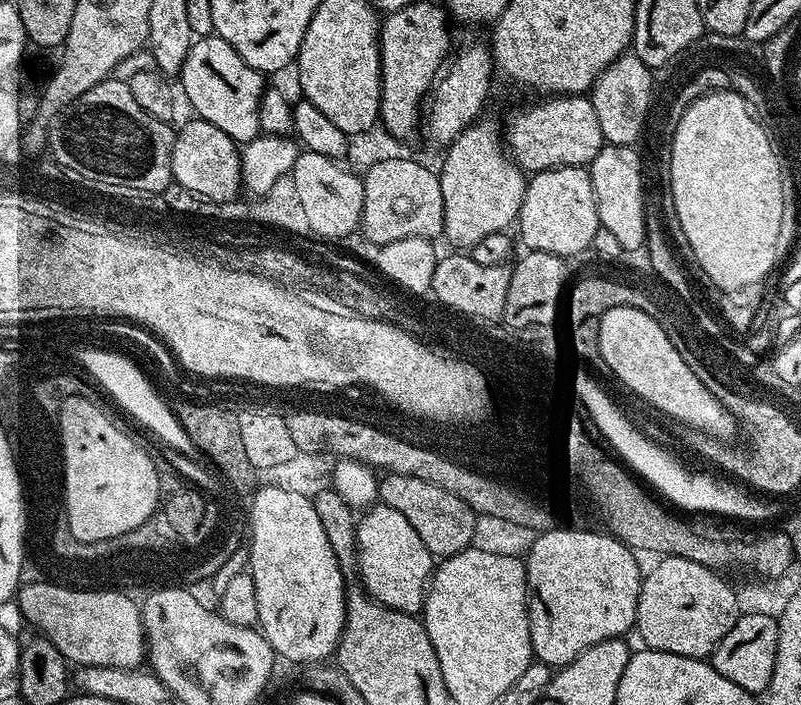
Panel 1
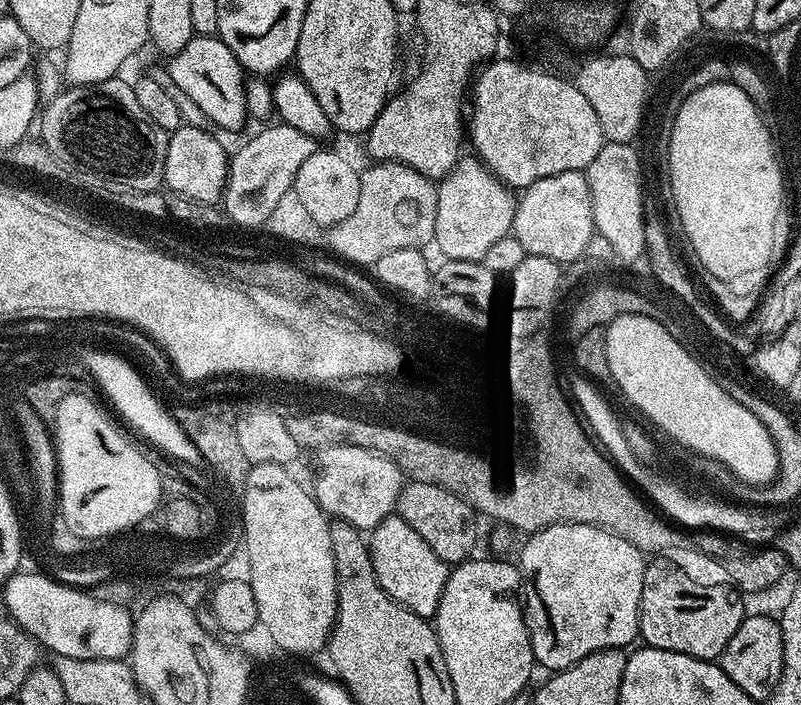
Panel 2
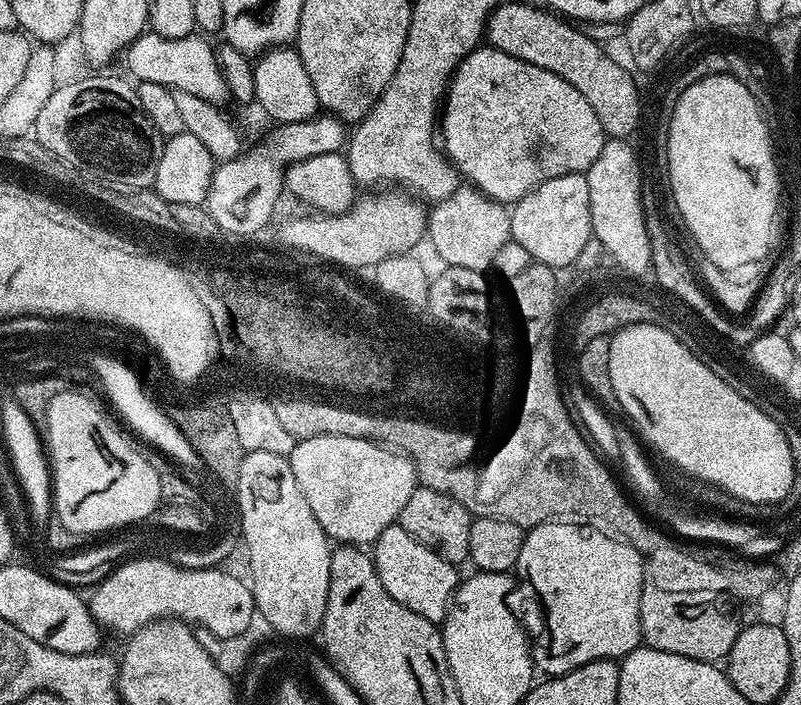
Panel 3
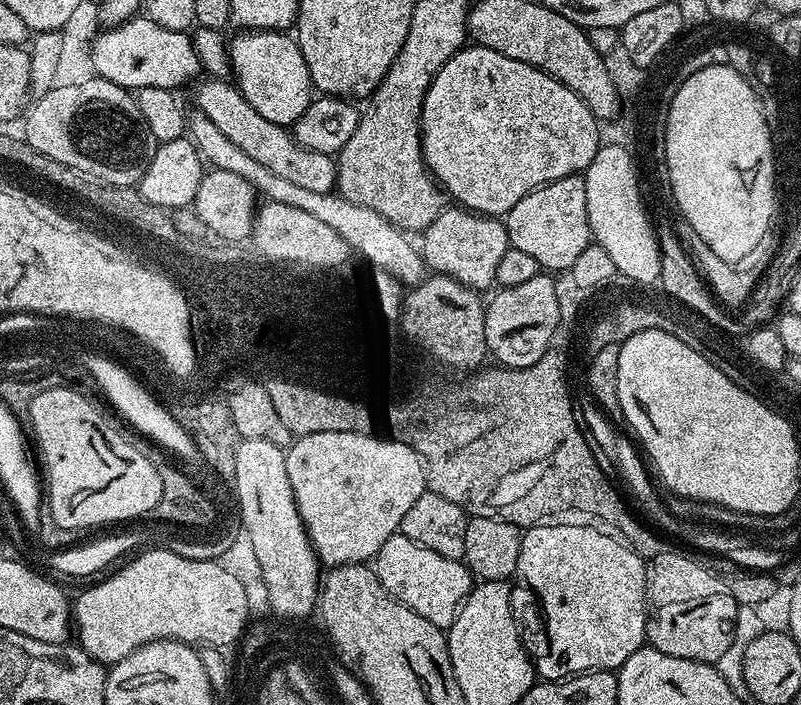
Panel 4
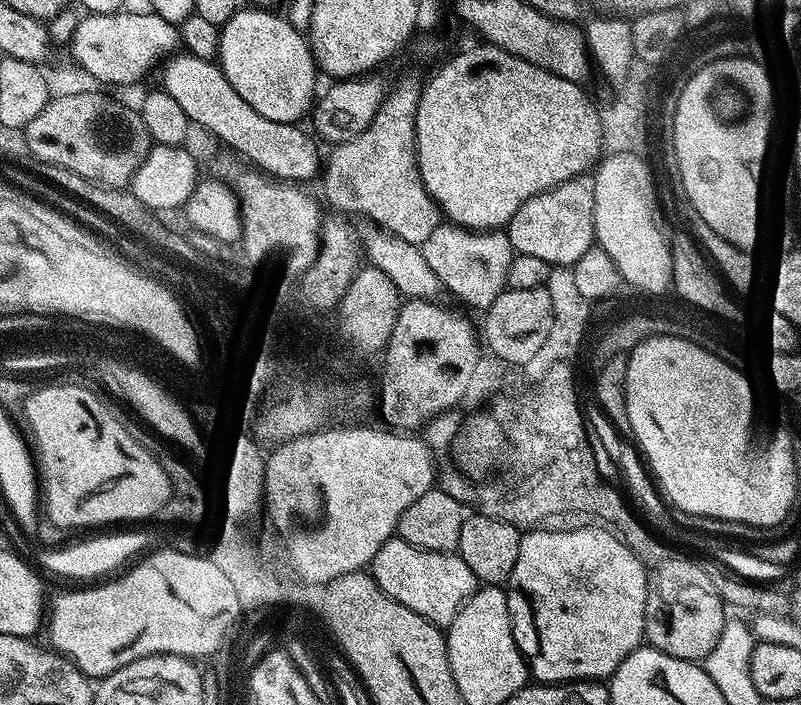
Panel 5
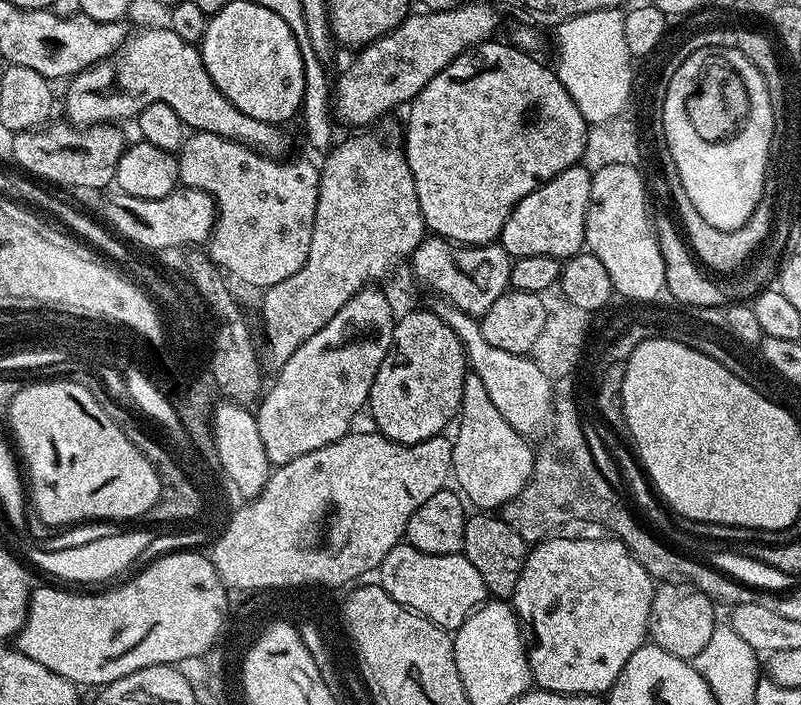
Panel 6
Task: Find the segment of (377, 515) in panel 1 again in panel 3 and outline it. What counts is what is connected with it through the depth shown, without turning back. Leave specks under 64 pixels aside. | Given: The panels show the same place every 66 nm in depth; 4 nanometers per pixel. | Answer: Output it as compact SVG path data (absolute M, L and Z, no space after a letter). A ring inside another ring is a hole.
M399 523L391 524L389 528L382 530L374 545L374 559L378 578L382 578L382 586L386 586L390 598L394 598L414 614L422 614L422 618L426 618L430 623L443 625L462 579L461 573L456 573L459 572L457 565L434 554L430 546L422 546L422 542L406 534L406 530L402 530Z

